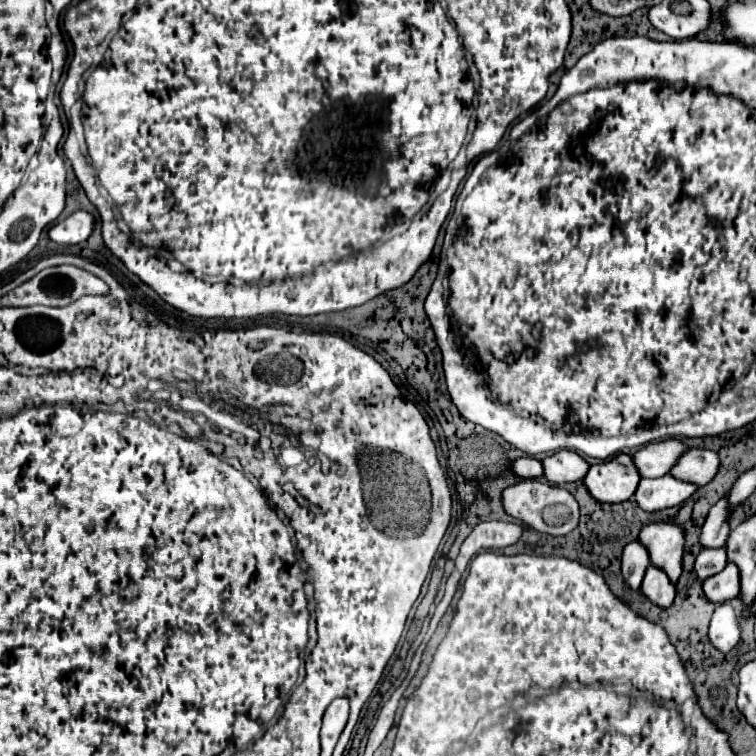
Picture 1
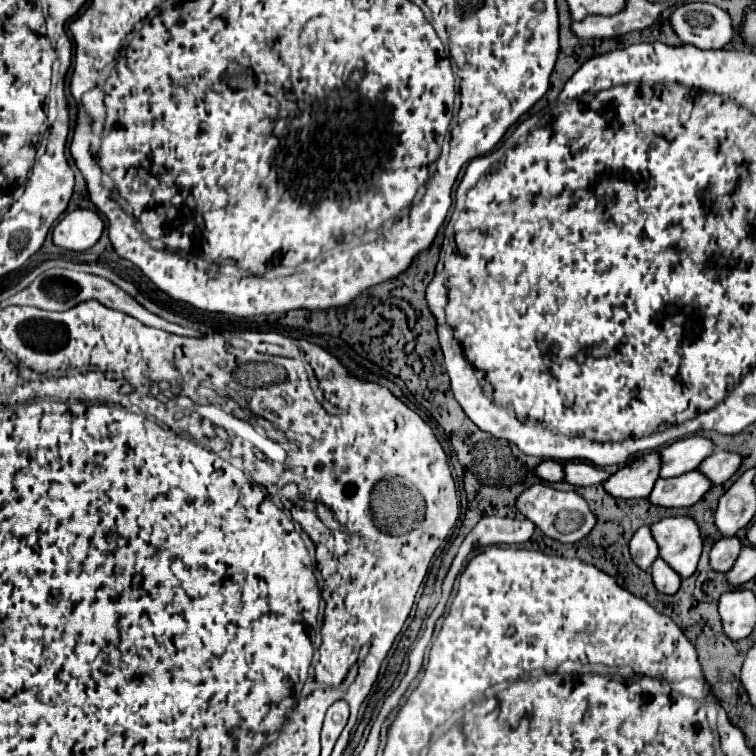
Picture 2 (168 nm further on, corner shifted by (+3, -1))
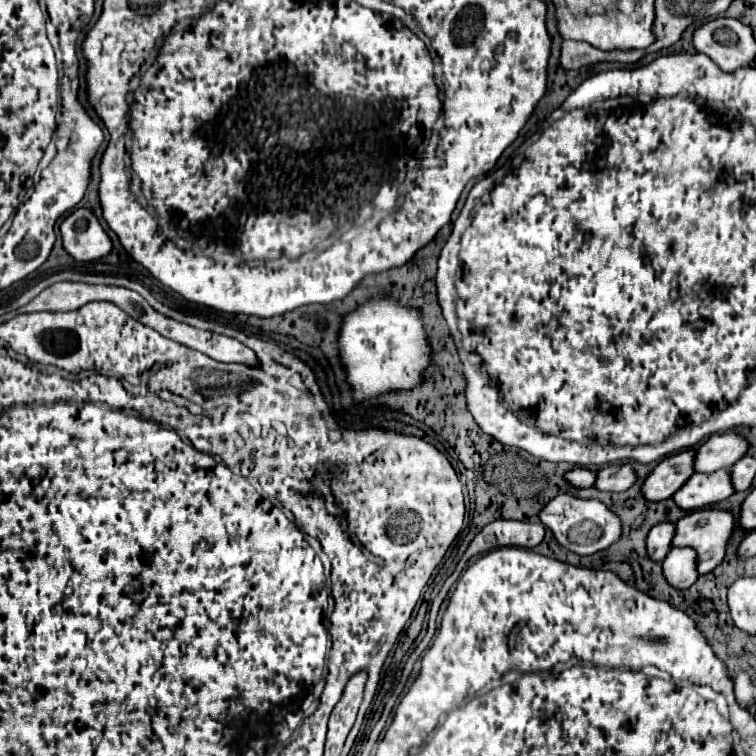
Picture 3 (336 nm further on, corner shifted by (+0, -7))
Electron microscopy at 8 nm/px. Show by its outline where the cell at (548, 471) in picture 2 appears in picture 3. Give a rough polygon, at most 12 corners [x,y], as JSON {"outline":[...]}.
{"outline":[[574,468],[564,480],[576,488],[592,486],[596,474],[586,468]]}

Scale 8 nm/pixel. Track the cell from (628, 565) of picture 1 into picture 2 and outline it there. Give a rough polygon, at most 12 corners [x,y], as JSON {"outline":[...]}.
{"outline":[[649,526],[631,538],[631,556],[643,570],[659,556]]}

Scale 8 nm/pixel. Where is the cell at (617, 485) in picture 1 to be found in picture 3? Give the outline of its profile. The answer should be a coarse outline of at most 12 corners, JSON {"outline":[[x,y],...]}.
{"outline":[[694,450],[658,462],[642,484],[648,502],[670,498],[694,474]]}

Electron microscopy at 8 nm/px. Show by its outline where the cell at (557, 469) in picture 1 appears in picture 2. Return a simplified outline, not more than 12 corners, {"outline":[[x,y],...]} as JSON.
{"outline":[[587,462],[565,464],[565,482],[577,486],[603,484],[611,474]]}

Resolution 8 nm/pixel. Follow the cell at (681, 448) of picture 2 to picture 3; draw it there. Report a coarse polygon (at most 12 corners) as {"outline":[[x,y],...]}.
{"outline":[[732,432],[712,434],[694,454],[694,472],[728,470],[748,450]]}

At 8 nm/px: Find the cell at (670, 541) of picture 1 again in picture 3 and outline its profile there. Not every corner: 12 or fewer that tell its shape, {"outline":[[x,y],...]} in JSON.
{"outline":[[694,510],[674,526],[672,548],[692,546],[698,574],[722,562],[734,518]]}

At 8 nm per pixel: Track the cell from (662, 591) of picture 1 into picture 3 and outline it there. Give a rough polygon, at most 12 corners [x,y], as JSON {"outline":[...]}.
{"outline":[[672,548],[662,562],[670,586],[690,588],[698,578],[696,552]]}

